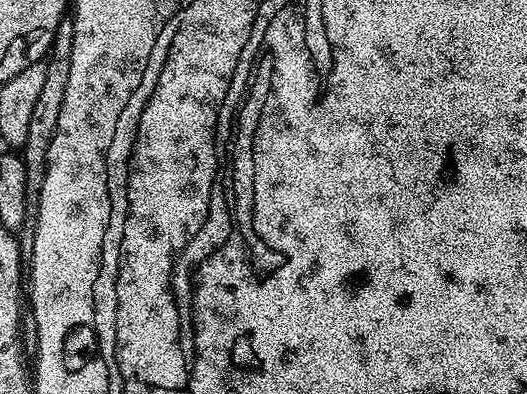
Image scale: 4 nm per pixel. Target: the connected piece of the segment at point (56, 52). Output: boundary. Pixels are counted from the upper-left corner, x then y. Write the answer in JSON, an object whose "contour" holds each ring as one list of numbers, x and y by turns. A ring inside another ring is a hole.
{"contour":[[64,19,54,36,54,42,50,44,49,60,46,61,48,75,44,78,44,88,40,91,36,108,32,111,32,120,28,126,28,139,21,146,20,156,24,159,24,169,28,171,28,207,27,219,17,234,18,247,23,254,34,252,34,236,36,235,36,220,38,216,38,196,44,187,44,175,48,167,48,147,52,147,52,139,56,135,56,123,60,119,60,107,64,107,64,90,68,87,68,71,70,70,70,56,72,55,72,43,74,42,73,20]]}

